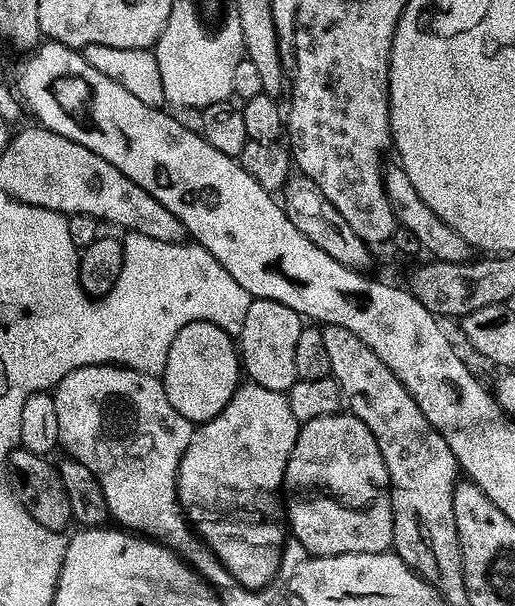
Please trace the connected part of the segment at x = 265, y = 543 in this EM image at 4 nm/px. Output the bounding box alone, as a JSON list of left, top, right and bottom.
[177,382,299,589]

